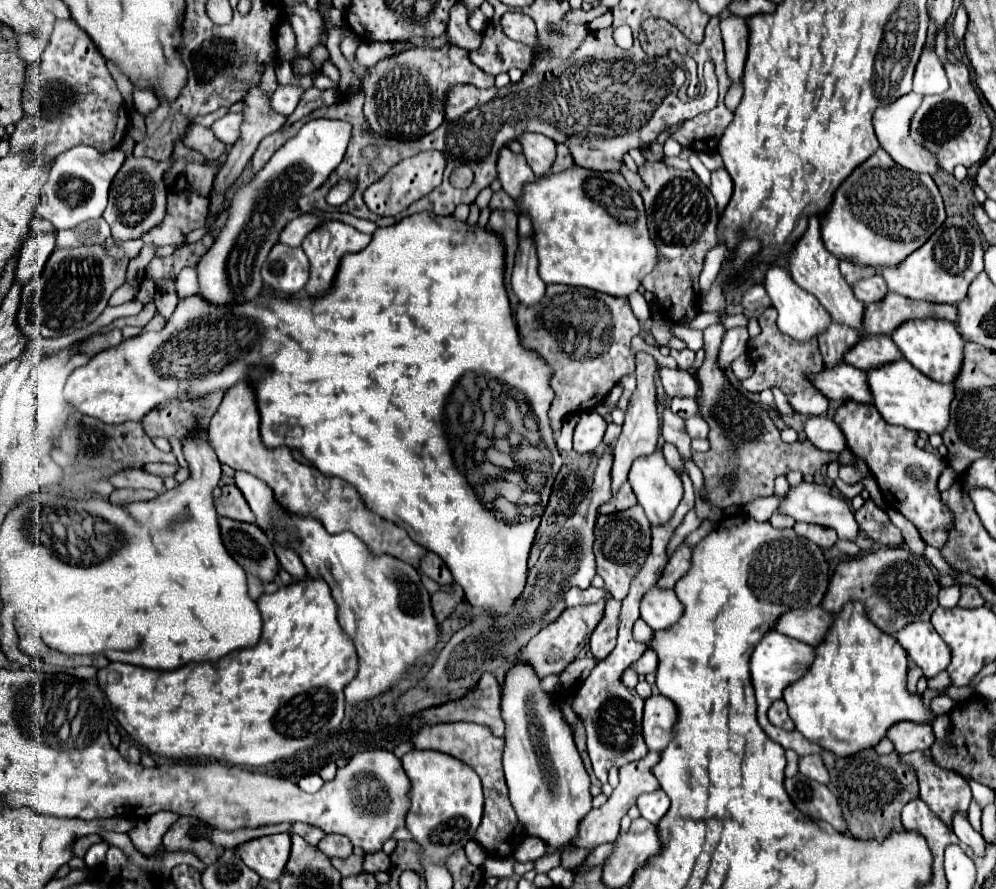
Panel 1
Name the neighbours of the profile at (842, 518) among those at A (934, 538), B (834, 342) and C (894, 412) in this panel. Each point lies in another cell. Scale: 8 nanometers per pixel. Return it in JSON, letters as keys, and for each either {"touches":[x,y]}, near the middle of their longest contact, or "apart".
{"A":"apart","B":"apart","C":"apart"}

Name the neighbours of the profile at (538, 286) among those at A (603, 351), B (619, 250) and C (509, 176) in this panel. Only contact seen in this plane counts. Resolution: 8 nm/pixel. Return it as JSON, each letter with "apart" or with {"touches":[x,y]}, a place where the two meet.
{"A":{"touches":[534,303]},"B":{"touches":[538,260]},"C":"apart"}

